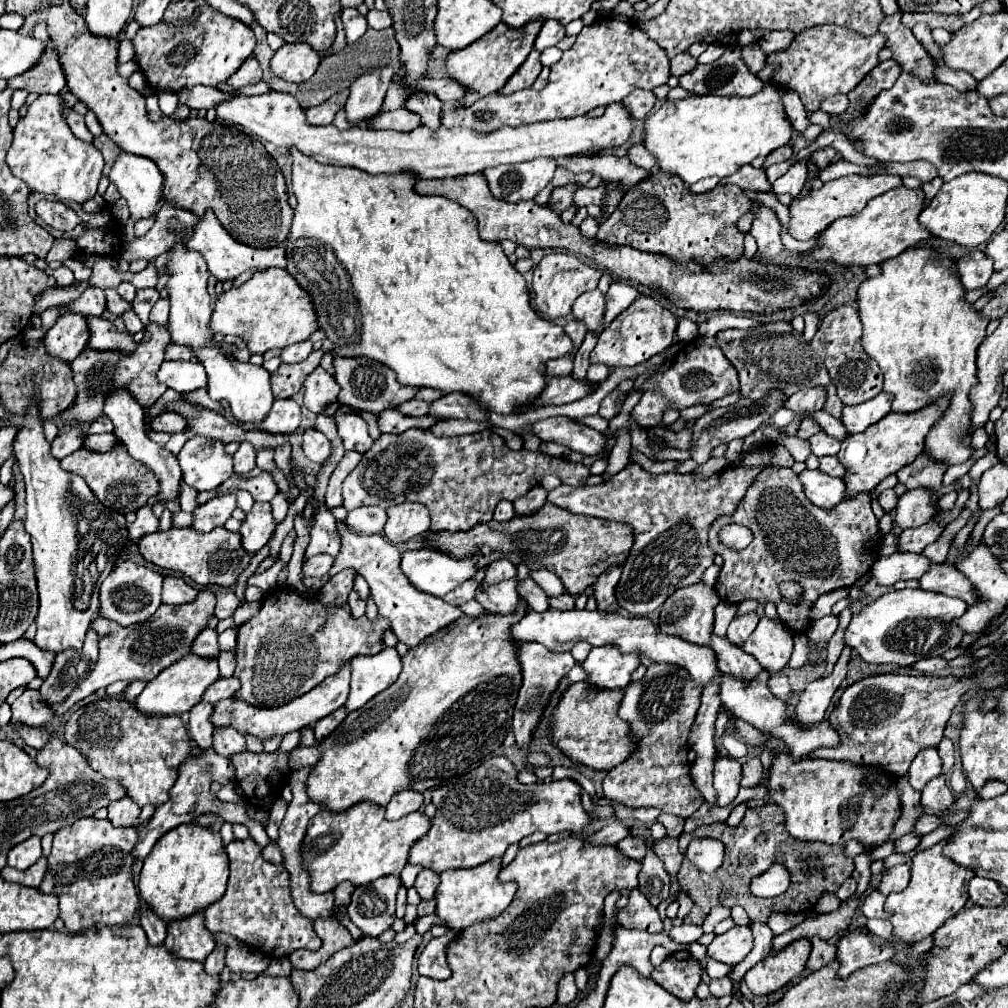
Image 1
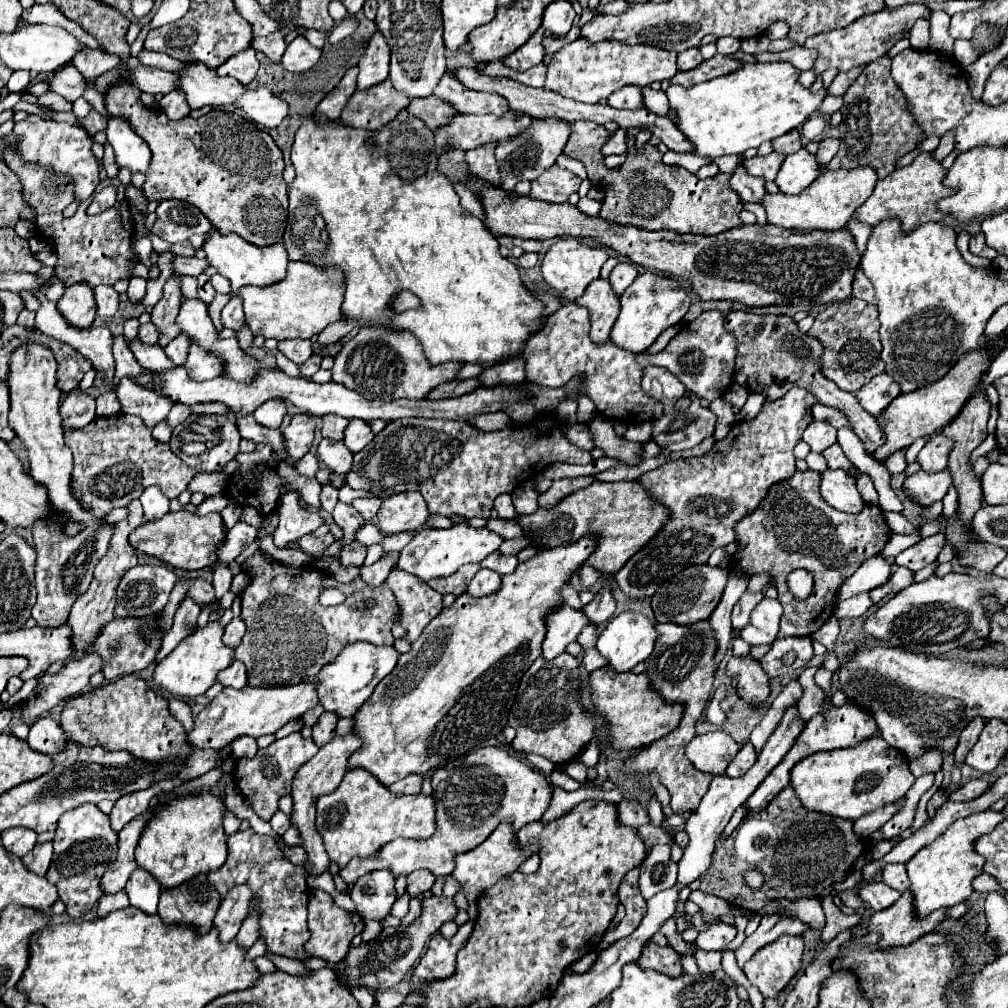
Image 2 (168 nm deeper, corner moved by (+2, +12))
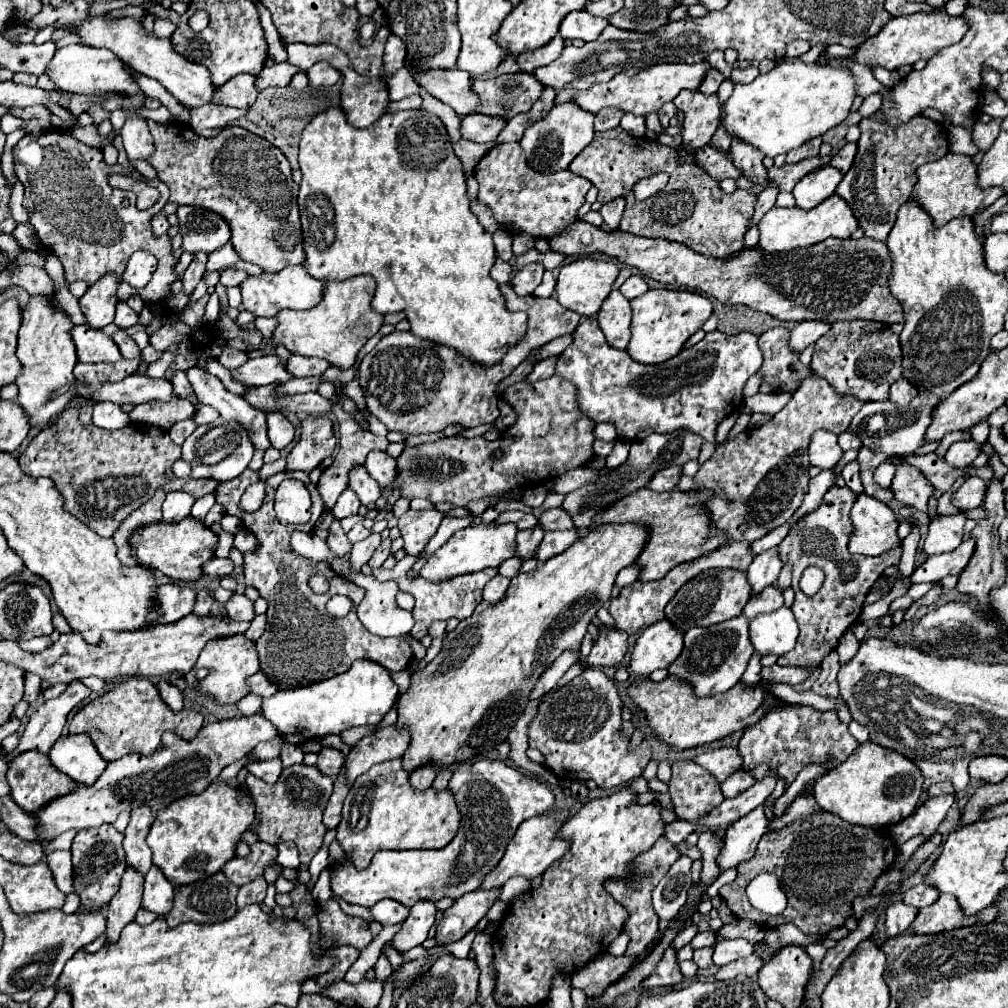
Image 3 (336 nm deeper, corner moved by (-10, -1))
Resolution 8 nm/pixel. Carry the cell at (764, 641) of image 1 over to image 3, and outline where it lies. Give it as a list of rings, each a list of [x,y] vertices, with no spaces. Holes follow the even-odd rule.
[[[782,606],[772,614],[760,614],[750,622],[750,640],[760,654],[790,652],[798,638],[798,624],[790,608]]]

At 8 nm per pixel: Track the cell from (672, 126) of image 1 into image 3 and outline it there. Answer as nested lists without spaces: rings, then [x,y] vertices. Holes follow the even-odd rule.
[[[782,60],[768,74],[760,74],[750,84],[738,84],[726,102],[724,126],[732,138],[740,138],[766,156],[788,154],[810,138],[822,136],[850,114],[856,84],[850,70],[830,64],[806,64],[802,60]]]

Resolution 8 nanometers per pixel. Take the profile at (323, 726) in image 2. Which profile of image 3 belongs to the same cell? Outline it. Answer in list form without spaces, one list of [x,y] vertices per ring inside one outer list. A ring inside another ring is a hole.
[[[324,748],[320,754],[318,754],[318,770],[324,774],[324,776],[338,776],[338,772],[342,770],[342,764],[344,764],[344,754],[334,750],[334,748]]]

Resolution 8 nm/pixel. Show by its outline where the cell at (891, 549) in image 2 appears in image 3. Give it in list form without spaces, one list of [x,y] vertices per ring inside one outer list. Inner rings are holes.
[[[960,510],[954,516],[944,516],[936,512],[930,518],[928,536],[924,540],[924,552],[928,556],[934,556],[934,554],[952,552],[954,548],[958,548],[964,538],[964,522],[966,522],[964,510]]]

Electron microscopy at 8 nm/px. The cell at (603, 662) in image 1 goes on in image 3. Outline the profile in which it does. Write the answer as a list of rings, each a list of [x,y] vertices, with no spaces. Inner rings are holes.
[[[662,618],[660,622],[646,626],[638,634],[630,670],[634,674],[650,676],[658,668],[668,668],[680,656],[682,648],[684,648],[684,632],[676,630],[672,622]]]

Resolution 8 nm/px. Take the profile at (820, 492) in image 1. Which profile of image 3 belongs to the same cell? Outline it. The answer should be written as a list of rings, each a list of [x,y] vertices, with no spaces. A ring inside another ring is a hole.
[[[866,494],[858,496],[852,512],[852,534],[848,550],[852,554],[880,556],[902,544],[898,536],[898,518],[894,512],[880,500],[868,498]]]

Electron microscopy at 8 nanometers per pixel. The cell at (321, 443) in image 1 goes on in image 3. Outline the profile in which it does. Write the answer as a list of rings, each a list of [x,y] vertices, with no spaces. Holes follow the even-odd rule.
[[[358,466],[350,472],[350,488],[358,494],[360,502],[366,506],[380,498],[380,486],[364,470],[366,470],[364,466]]]

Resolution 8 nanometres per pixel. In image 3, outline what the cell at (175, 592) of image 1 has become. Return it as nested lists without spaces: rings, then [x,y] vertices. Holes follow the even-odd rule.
[[[234,594],[226,602],[226,614],[232,620],[252,620],[254,618],[254,602],[248,600],[244,594]]]

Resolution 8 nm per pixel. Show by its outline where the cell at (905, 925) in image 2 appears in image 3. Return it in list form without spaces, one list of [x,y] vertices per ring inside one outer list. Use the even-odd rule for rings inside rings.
[[[940,894],[940,898],[932,906],[922,908],[918,912],[916,920],[912,922],[912,930],[916,934],[938,934],[962,926],[972,926],[982,920],[992,922],[998,914],[1000,914],[998,906],[986,908],[984,912],[974,916],[960,914],[960,906],[956,906],[956,898],[952,898],[952,894]]]

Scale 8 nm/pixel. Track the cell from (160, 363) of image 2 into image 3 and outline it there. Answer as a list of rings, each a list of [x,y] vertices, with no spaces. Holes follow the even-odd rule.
[[[174,372],[172,386],[174,386],[176,394],[180,394],[180,398],[186,398],[186,400],[196,398],[196,396],[192,394],[192,386],[190,386],[190,382],[188,382],[188,378],[186,378],[186,374],[184,374],[184,372]]]

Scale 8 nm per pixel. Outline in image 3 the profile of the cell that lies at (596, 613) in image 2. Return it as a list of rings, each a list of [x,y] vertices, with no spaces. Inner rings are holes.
[[[612,628],[606,634],[600,634],[596,644],[592,646],[590,654],[582,662],[584,666],[620,666],[628,652],[628,634]]]

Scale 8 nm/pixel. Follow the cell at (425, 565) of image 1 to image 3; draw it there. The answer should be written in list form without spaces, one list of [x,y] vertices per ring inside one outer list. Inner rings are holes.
[[[472,524],[460,532],[454,532],[444,546],[440,546],[426,562],[426,566],[420,570],[420,576],[432,582],[442,582],[460,574],[470,574],[478,572],[490,566],[500,566],[504,560],[512,558],[516,552],[516,524]]]

